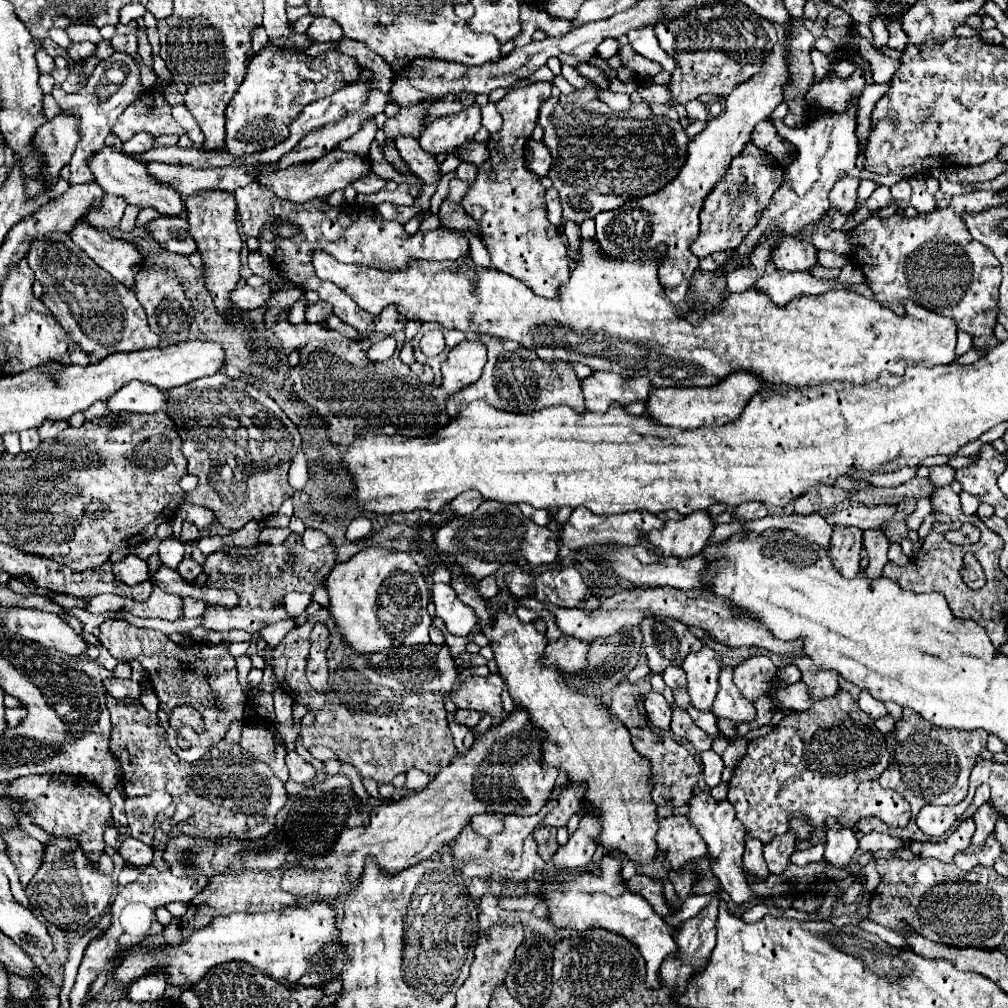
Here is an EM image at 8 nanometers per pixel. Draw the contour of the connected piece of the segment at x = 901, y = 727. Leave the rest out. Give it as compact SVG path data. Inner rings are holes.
M903 708L903 718L895 724L895 732L887 738L887 748L889 748L889 766L881 774L881 784L887 788L897 790L907 798L911 808L911 820L904 828L891 828L883 824L879 818L865 818L857 822L857 828L868 834L871 832L887 833L905 840L927 841L928 837L921 832L916 825L917 812L923 808L923 804L957 804L967 796L967 786L969 786L969 774L977 762L979 752L987 744L987 732L983 730L951 730L951 728L939 728L931 724L929 720L923 720L915 710ZM951 740L961 740L961 750L955 750L955 742Z

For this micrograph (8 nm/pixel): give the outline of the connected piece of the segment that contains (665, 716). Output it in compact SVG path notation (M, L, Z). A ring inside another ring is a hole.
M649 692L645 698L645 710L649 720L653 722L655 728L669 732L669 724L671 724L671 708L667 704L667 700L657 694L657 692Z

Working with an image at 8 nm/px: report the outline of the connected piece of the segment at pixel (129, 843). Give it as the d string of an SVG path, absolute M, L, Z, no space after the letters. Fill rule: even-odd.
M125 836L117 850L125 862L131 862L135 866L147 866L153 860L153 848L131 836Z

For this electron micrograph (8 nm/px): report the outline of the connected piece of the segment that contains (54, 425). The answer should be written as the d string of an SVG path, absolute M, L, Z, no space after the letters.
M47 420L41 428L39 428L39 438L41 440L49 440L49 438L57 438L59 432L63 432L67 428L65 420Z

